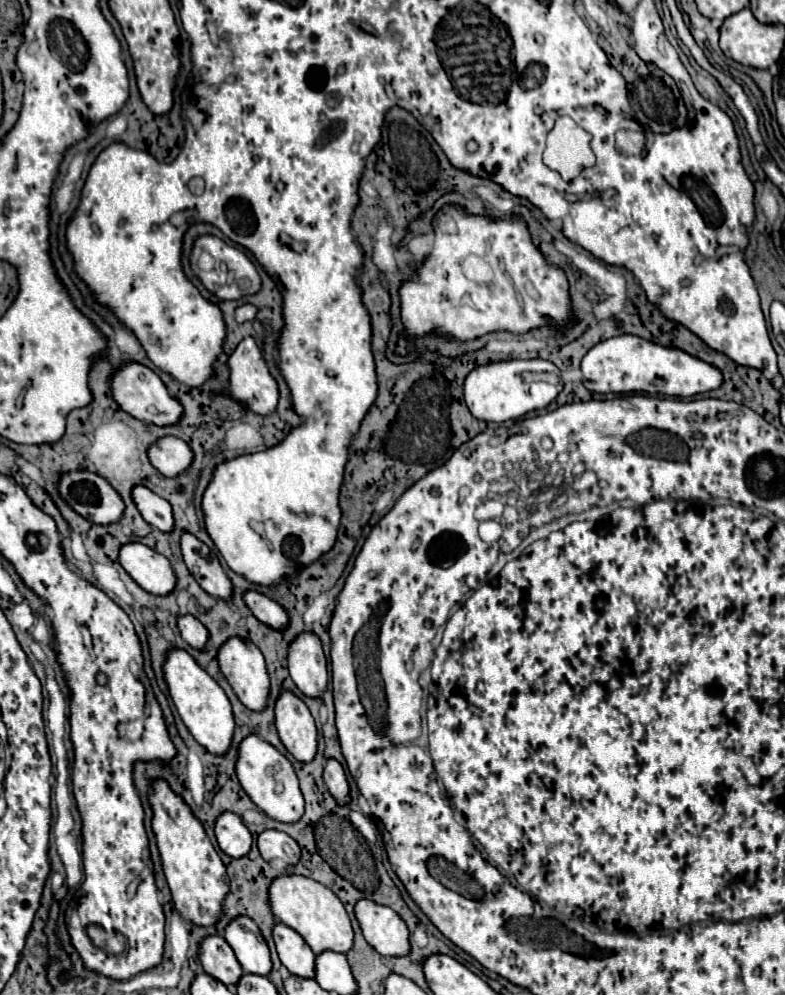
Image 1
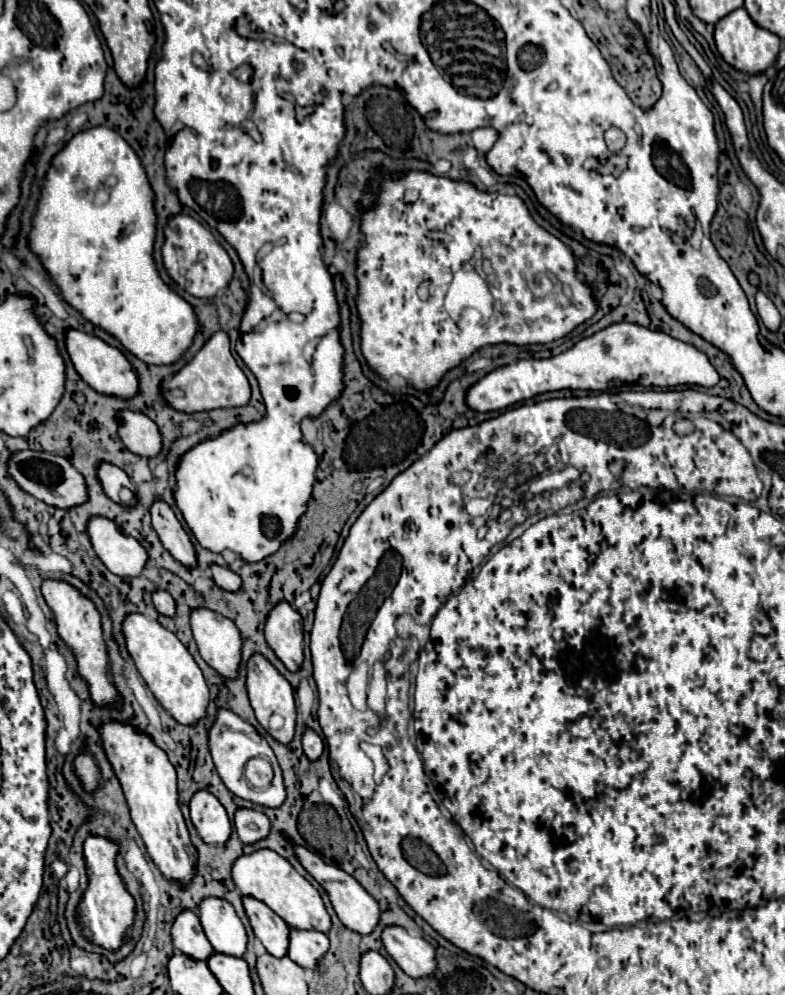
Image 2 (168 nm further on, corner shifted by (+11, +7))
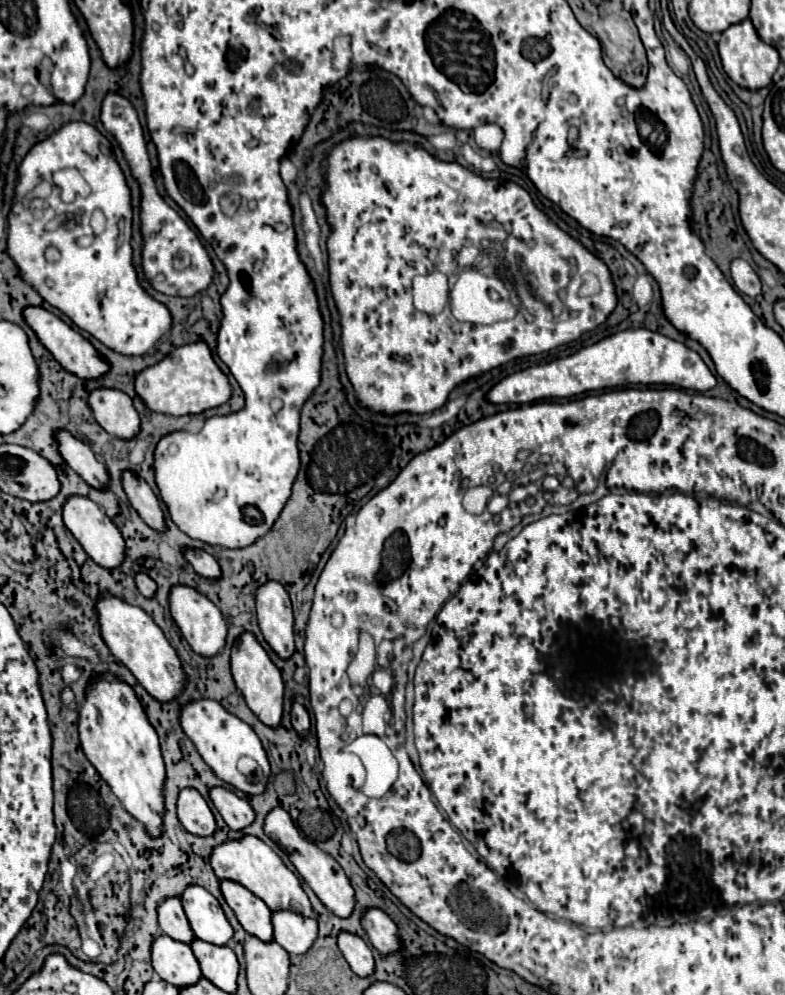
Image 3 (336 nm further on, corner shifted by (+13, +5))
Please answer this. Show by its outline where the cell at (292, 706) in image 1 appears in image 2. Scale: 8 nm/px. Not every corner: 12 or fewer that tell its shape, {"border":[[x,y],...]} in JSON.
{"border":[[264,656],[248,660],[246,686],[262,728],[290,744],[294,690]]}

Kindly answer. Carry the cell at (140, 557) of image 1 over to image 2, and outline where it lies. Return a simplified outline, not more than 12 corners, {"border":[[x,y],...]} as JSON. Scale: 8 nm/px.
{"border":[[92,518],[88,534],[112,574],[142,574],[146,548],[112,520]]}

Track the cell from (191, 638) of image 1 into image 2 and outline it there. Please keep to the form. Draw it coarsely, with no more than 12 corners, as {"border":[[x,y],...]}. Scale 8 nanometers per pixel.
{"border":[[168,592],[152,594],[154,606],[164,616],[176,614],[176,602]]}

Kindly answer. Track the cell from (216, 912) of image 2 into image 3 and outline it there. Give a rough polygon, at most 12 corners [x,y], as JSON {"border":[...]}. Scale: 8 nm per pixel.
{"border":[[202,886],[180,896],[196,938],[232,940],[218,900]]}

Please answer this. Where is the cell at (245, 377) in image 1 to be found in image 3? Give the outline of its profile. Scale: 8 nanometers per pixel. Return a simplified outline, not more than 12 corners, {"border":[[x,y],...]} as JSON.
{"border":[[204,342],[138,372],[152,412],[200,414],[232,396]]}

